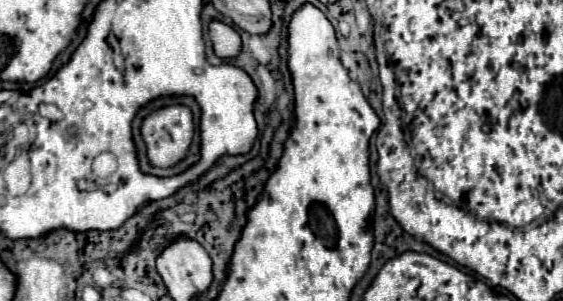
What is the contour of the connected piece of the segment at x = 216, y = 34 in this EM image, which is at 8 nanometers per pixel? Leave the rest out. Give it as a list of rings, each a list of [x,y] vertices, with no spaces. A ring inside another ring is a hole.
[[[213,19],[209,23],[209,39],[213,43],[215,55],[221,57],[221,59],[233,59],[241,51],[241,37],[239,37],[239,33],[233,27],[225,25],[223,21]]]

